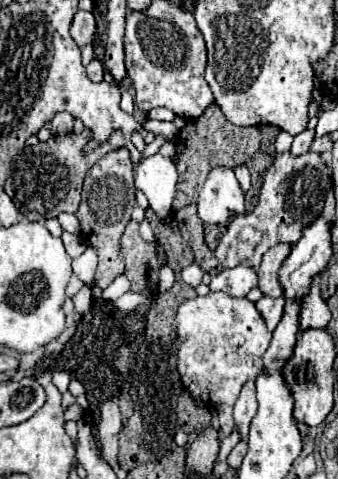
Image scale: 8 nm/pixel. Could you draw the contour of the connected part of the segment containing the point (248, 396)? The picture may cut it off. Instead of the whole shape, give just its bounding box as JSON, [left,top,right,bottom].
[234,381,256,441]

